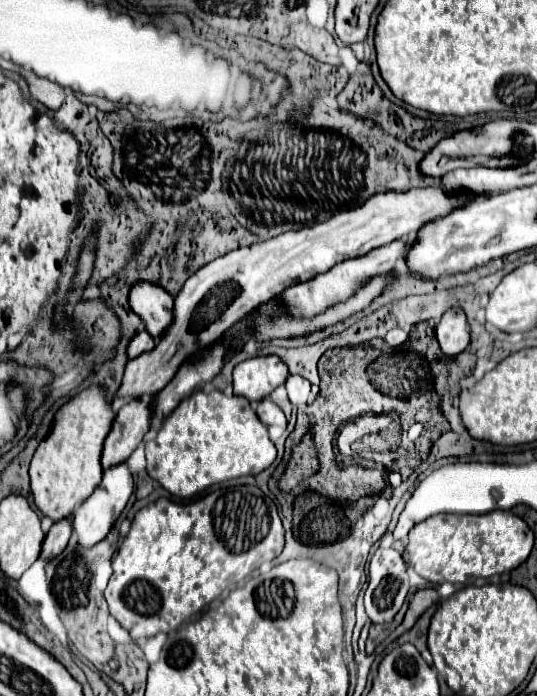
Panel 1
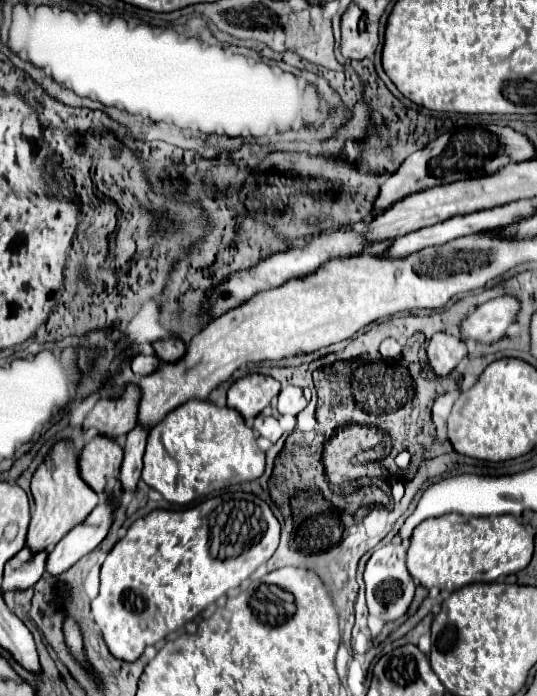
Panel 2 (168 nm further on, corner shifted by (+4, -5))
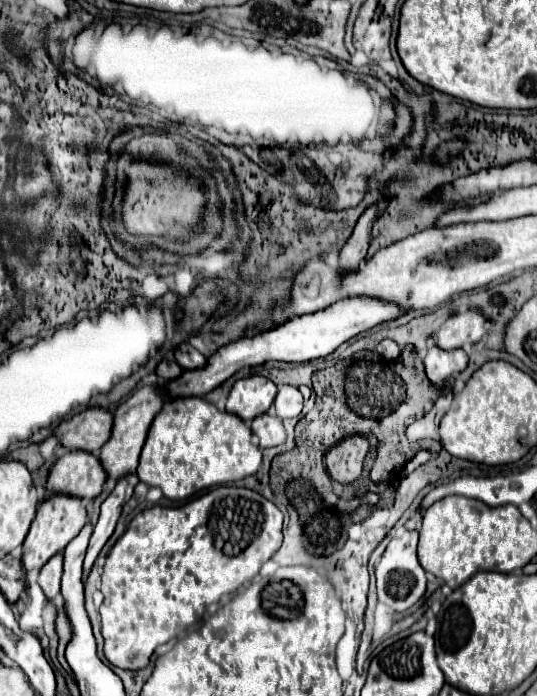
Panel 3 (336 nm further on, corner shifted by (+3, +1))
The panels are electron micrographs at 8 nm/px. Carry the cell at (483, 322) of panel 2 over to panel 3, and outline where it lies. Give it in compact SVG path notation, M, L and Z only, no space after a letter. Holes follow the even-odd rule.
M471 309L461 315L449 317L435 333L435 345L439 349L451 351L459 349L465 343L477 343L485 335L485 317L477 313L477 309Z

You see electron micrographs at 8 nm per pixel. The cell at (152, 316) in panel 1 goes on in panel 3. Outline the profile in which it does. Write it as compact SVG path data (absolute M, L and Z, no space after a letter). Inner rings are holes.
M189 343L179 345L175 359L183 369L201 369L207 365L207 357L203 353L199 353L195 347L191 347Z

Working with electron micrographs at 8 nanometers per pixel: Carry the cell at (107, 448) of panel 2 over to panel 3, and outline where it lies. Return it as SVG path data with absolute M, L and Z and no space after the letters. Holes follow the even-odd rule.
M67 451L51 465L43 499L53 495L71 495L91 501L101 493L103 485L105 473L101 473L101 463L97 457L89 453Z

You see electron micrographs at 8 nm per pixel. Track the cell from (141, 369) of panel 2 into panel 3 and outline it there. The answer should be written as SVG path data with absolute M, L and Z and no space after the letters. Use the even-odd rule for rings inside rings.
M163 359L159 365L157 365L157 371L155 371L163 381L171 381L171 379L177 379L181 377L183 369L177 365L177 361L167 361Z

